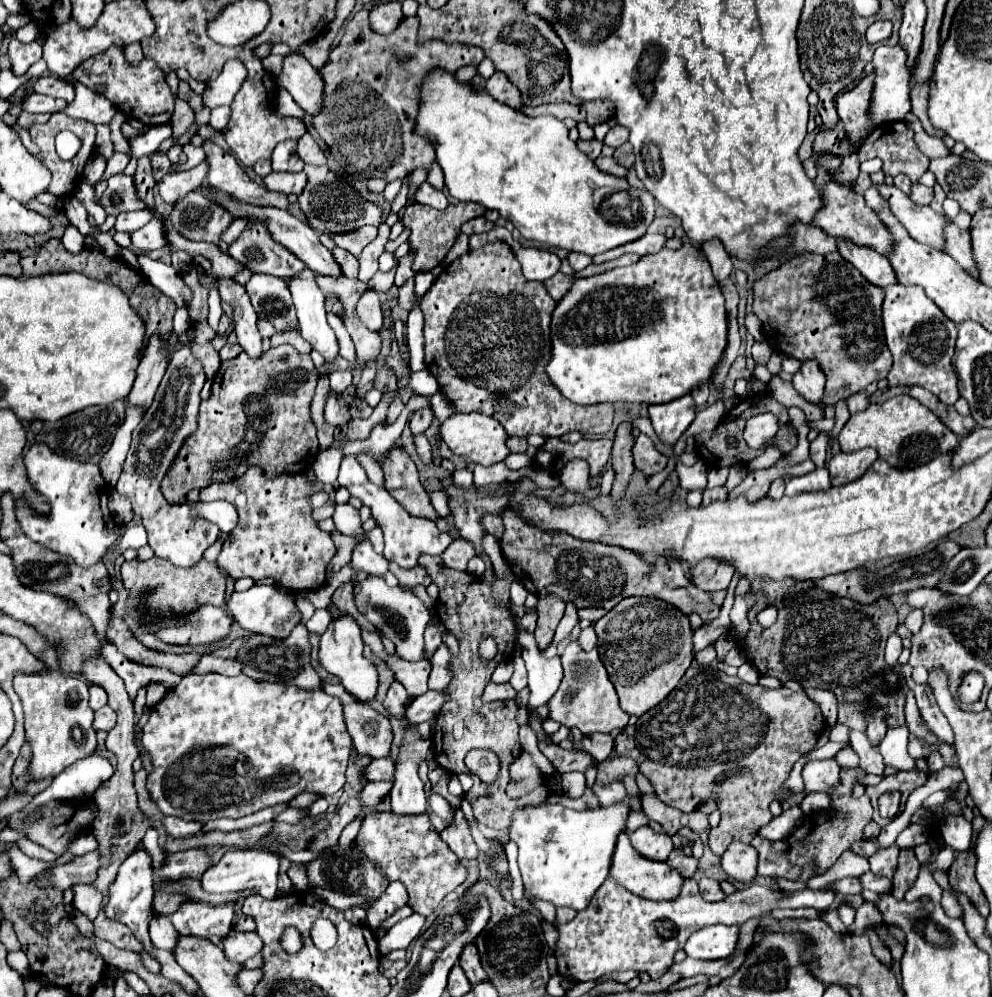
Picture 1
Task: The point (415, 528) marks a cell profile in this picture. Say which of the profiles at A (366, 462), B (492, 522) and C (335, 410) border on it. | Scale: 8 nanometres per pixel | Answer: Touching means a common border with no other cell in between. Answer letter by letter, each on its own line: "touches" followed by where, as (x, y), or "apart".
A: touches (366, 473)
B: apart
C: apart

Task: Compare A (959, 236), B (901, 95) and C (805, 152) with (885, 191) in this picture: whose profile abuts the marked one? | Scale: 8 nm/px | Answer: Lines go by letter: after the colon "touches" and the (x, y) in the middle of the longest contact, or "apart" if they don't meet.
A: touches (944, 234)
B: apart
C: apart

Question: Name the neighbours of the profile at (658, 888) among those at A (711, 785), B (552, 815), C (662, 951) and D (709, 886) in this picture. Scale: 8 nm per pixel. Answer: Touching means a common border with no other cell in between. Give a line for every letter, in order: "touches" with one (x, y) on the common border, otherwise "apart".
A: apart
B: touches (612, 852)
C: touches (644, 897)
D: apart

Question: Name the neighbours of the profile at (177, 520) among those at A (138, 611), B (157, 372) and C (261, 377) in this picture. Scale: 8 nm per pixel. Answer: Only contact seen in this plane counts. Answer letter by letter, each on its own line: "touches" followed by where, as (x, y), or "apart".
A: touches (174, 563)
B: touches (157, 386)
C: touches (175, 460)

